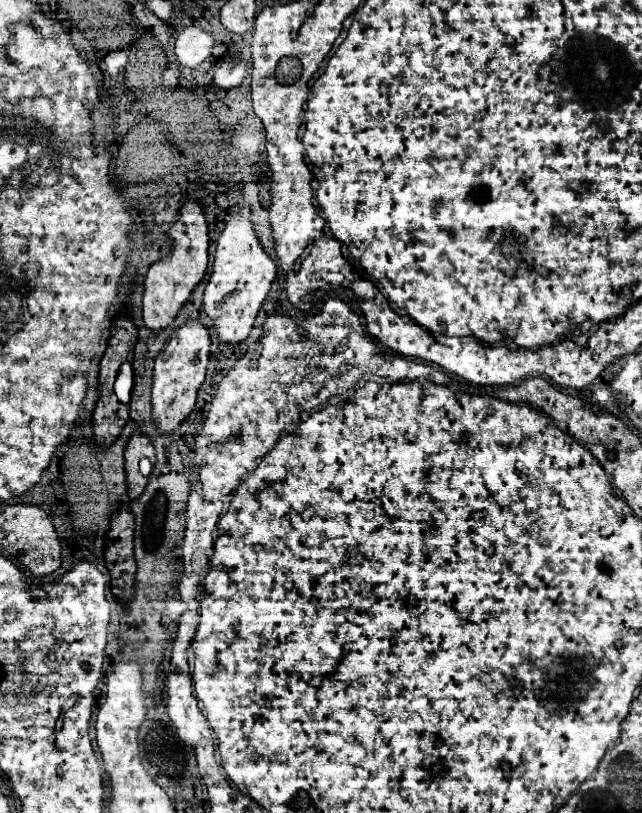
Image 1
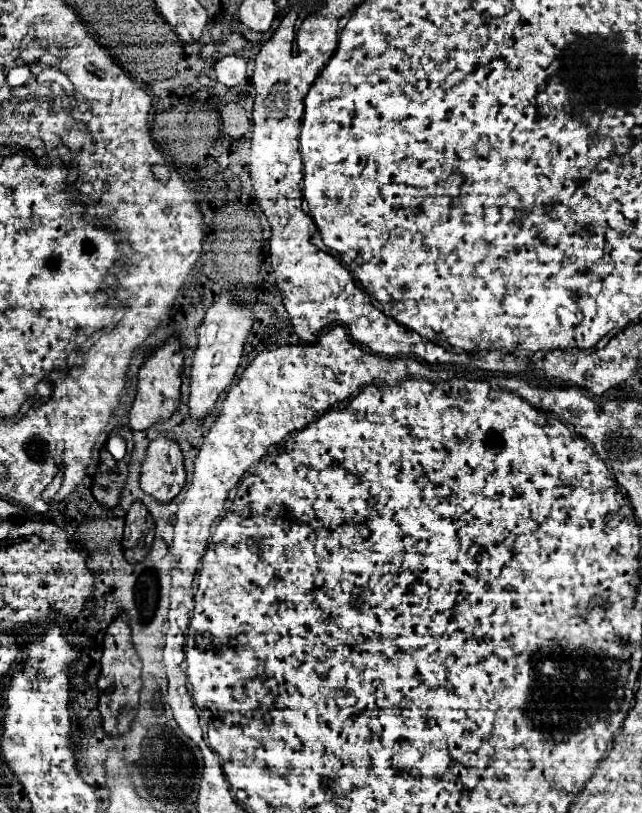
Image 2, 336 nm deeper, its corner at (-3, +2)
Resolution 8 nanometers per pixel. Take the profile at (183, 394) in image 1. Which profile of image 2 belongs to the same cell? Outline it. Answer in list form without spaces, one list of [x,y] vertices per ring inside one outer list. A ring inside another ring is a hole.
[[[167,438],[151,442],[141,468],[141,490],[155,500],[167,504],[185,486],[183,454],[179,446]]]

